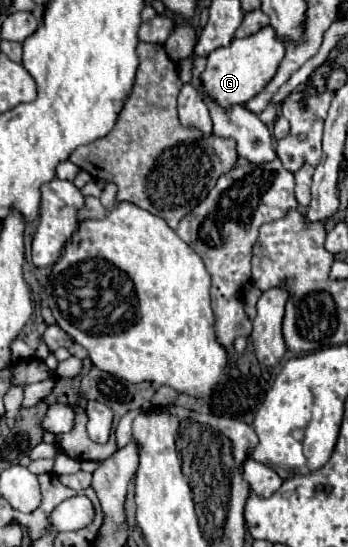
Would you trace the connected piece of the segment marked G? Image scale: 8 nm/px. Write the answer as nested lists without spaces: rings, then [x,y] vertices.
[[[263,27],[245,39],[233,39],[229,47],[219,47],[209,53],[207,67],[201,73],[201,93],[205,99],[217,103],[225,111],[229,111],[233,105],[243,105],[265,89],[265,85],[277,73],[283,55],[285,45],[275,37],[273,27]]]

